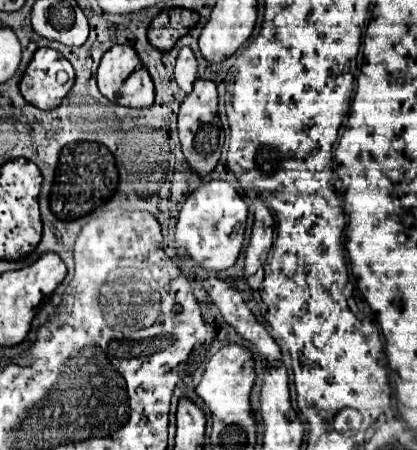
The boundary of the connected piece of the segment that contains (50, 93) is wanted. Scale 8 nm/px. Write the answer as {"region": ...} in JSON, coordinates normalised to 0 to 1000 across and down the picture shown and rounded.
{"region":[[[91,109],[48,180],[48,207],[91,242],[134,242],[177,189],[173,144],[134,109]]]}

